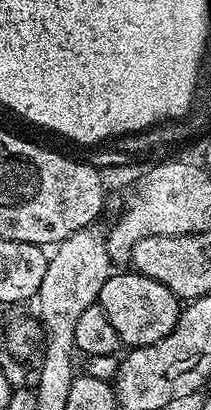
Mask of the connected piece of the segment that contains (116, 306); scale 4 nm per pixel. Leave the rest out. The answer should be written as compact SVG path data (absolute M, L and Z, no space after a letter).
M118 270L111 274L100 286L98 305L104 310L112 330L116 330L119 341L127 349L143 348L160 342L176 326L180 311L180 297L156 278L148 278L133 270Z

